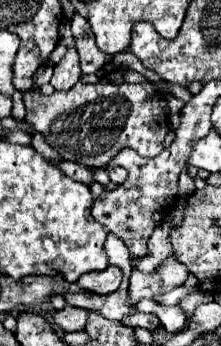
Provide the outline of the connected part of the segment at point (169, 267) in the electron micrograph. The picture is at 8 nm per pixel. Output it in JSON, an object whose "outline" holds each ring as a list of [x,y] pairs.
{"outline":[[[173,256],[161,262],[157,272],[142,273],[133,267],[129,276],[127,298],[131,300],[131,306],[135,306],[143,298],[153,298],[155,294],[163,294],[173,290],[175,286],[181,286],[187,280],[187,276],[187,268]]]}

